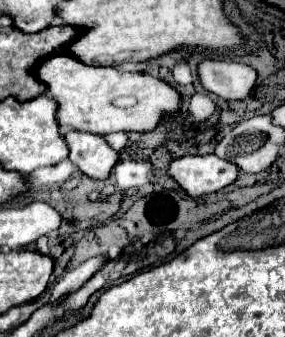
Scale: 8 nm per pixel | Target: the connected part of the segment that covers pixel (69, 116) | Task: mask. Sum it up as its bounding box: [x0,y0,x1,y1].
[35,53,181,135]

